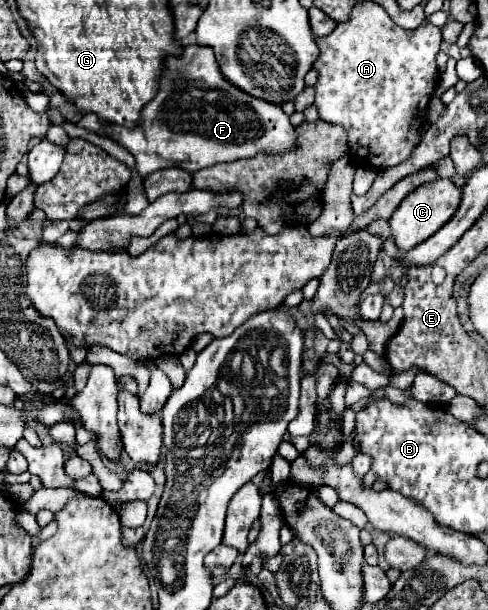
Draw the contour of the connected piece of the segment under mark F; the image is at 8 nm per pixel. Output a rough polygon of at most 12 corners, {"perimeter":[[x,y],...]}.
{"perimeter":[[212,47],[164,57],[132,129],[102,123],[142,179],[284,153],[282,107],[222,75]]}

